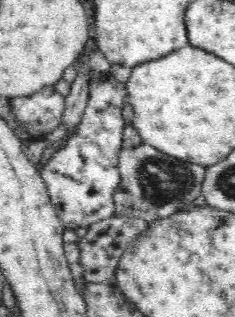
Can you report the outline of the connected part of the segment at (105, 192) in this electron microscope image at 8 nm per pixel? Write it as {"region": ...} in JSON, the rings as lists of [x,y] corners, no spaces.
{"region":[[[91,72],[88,95],[89,101],[76,133],[66,138],[64,146],[39,170],[60,221],[71,230],[87,227],[114,214],[115,189],[121,180],[118,162],[126,127],[123,121],[128,96],[126,84],[110,73]]]}

